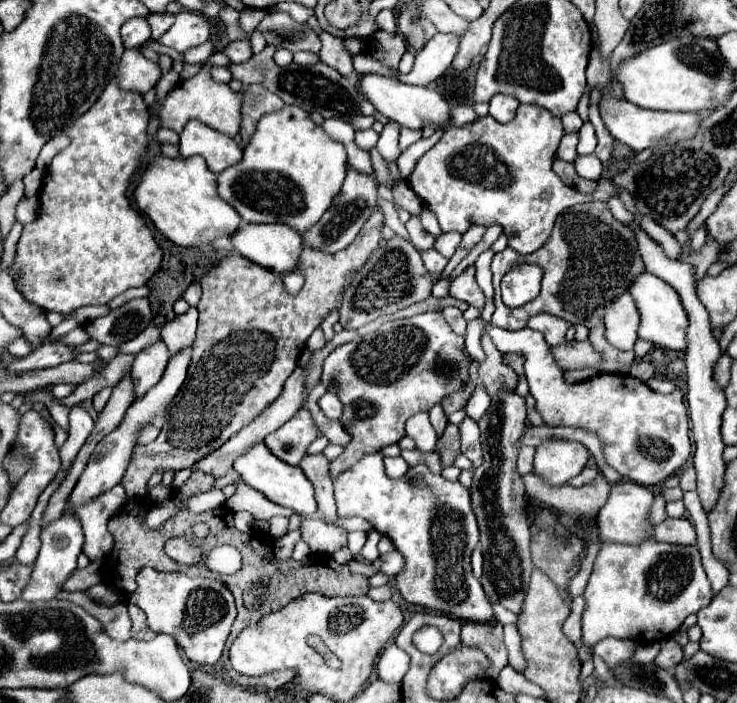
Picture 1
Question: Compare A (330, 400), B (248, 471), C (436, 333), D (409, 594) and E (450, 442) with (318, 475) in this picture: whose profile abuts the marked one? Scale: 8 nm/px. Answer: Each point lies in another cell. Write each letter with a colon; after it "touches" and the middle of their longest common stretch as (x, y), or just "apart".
A: apart
B: touches (312, 486)
C: touches (330, 471)
D: touches (334, 499)
E: apart

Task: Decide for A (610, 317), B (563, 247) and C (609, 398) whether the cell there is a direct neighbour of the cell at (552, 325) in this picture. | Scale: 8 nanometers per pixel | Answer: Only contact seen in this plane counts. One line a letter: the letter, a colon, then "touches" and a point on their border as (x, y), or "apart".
A: apart
B: touches (551, 315)
C: touches (541, 333)

